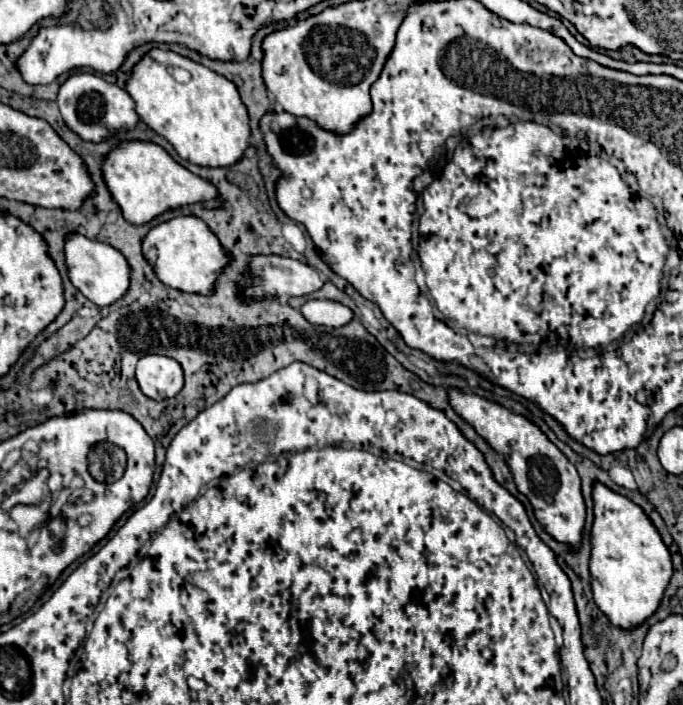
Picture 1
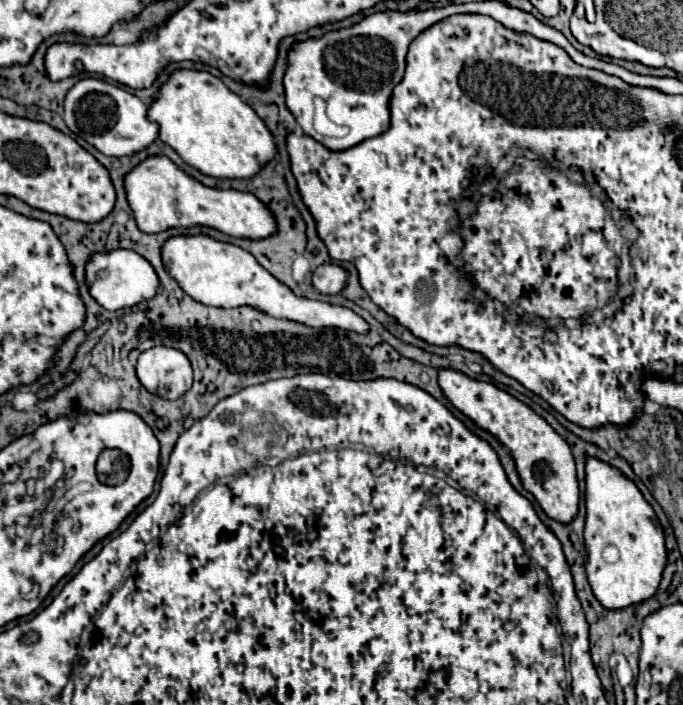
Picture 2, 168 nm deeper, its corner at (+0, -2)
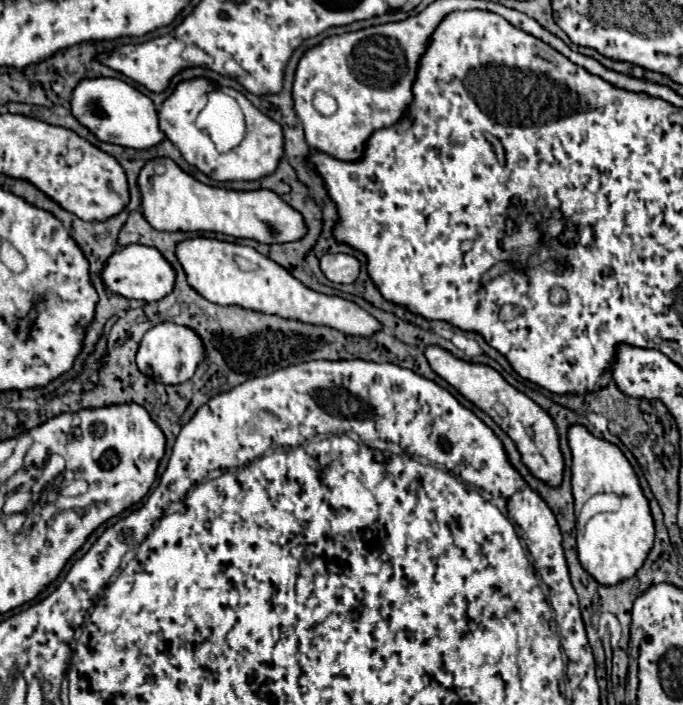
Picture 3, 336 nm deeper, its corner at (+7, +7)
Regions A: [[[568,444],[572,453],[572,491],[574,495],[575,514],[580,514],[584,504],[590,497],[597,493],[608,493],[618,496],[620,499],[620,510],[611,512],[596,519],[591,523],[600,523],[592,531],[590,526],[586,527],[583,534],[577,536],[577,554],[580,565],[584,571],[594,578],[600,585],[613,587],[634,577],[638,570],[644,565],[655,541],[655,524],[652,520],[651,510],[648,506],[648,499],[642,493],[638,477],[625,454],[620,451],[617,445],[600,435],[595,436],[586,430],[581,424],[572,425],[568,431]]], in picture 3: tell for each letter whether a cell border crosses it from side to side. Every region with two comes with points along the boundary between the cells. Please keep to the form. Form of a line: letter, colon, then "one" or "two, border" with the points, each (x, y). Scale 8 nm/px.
A: one

